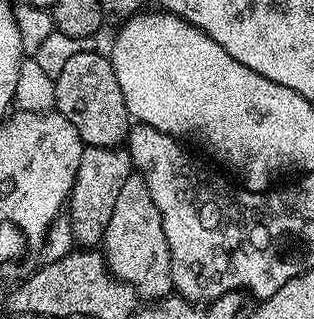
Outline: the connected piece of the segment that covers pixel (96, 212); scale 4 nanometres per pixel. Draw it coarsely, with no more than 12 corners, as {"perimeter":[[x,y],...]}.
{"perimeter":[[120,147],[84,148],[66,204],[73,244],[103,244],[133,173]]}

